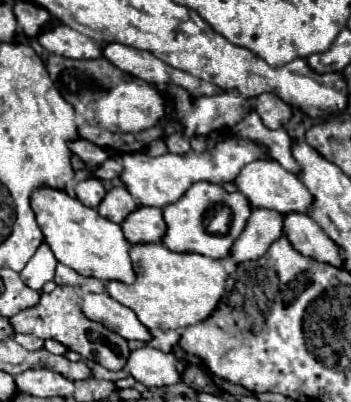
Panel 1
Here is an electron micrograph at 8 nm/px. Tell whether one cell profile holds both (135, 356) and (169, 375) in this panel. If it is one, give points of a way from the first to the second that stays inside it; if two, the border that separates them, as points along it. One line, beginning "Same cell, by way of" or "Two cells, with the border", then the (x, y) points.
Same cell, by way of (167, 370)

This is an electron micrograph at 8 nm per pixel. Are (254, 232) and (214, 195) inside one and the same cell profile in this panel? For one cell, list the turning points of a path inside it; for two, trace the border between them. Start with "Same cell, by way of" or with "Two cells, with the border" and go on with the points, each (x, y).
Two cells, with the border (229, 259), (233, 243), (240, 237), (240, 234), (242, 234), (242, 232), (244, 231), (247, 221), (249, 220), (251, 214), (251, 207)

